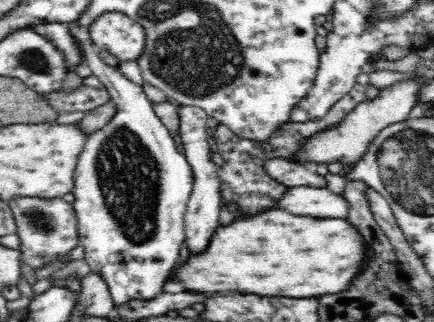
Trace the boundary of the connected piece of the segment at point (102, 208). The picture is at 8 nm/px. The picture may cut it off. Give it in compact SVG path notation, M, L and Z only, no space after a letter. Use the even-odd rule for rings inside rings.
M79 20L64 24L80 49L82 61L108 91L116 111L109 123L86 137L77 158L71 193L77 220L78 245L83 247L83 260L87 267L107 284L115 305L134 299L151 299L163 292L161 287L177 265L179 245L186 237L185 212L194 185L192 169L184 154L177 152L169 130L153 111L152 101L145 96L142 87L127 79L118 66L103 61L98 54L99 49L90 38L88 28L81 26Z

